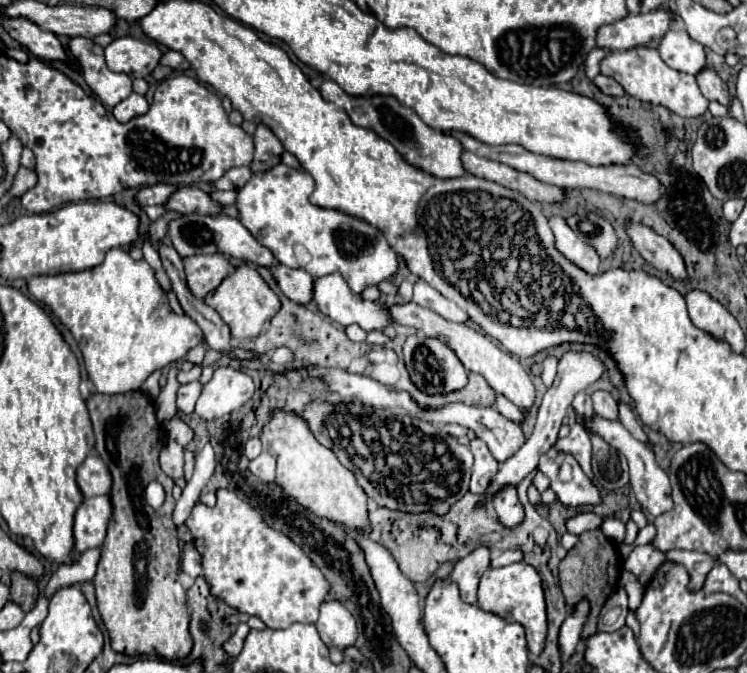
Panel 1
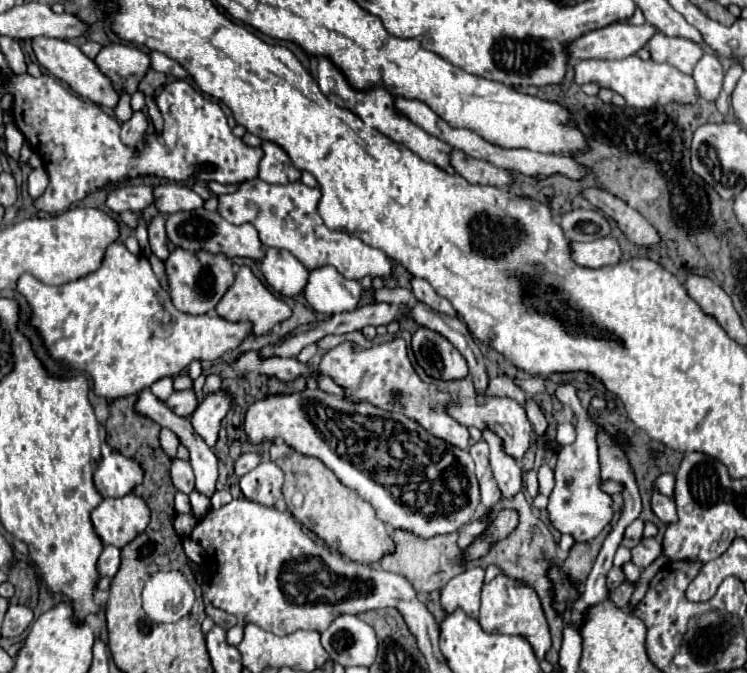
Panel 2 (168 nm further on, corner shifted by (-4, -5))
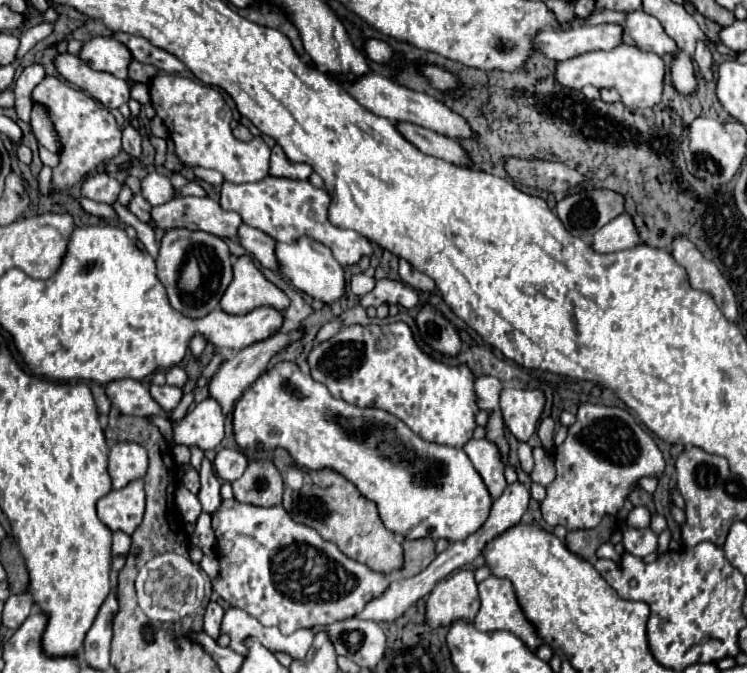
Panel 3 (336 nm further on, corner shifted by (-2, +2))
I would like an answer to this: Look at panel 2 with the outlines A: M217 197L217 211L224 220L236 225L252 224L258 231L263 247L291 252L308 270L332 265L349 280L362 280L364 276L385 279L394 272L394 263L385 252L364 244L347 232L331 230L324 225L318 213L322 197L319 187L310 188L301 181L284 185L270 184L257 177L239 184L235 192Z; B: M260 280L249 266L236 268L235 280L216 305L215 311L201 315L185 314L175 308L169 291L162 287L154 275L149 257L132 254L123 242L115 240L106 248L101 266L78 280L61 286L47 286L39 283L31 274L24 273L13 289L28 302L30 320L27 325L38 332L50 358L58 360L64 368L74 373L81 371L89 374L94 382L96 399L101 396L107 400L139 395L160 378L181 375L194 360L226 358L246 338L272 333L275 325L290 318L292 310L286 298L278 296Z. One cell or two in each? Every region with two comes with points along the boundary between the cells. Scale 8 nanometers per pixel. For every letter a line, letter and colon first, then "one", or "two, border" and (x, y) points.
A: one
B: two, border (214, 311), (230, 321), (248, 321), (252, 325), (252, 333), (254, 335)

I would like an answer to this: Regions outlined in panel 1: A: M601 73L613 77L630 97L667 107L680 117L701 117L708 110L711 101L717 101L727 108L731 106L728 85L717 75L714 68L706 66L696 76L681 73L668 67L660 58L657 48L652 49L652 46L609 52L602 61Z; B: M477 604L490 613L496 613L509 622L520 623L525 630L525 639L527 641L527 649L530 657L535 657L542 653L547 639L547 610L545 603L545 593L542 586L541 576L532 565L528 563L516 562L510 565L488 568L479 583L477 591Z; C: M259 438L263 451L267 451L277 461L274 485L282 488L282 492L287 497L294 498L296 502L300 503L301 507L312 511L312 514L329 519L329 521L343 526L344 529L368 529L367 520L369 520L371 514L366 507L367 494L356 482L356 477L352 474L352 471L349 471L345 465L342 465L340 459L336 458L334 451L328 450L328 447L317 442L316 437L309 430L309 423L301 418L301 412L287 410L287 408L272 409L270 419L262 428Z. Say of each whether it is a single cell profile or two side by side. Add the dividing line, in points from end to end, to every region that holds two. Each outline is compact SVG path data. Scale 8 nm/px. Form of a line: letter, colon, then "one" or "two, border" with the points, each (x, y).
A: two, border (696, 76), (695, 79), (699, 90), (710, 101)
B: one
C: one

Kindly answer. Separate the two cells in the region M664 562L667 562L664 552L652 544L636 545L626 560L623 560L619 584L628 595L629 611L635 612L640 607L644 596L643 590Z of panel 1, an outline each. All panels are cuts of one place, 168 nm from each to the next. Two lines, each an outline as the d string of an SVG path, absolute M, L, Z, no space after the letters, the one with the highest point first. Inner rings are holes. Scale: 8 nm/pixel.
M636 545L627 555L626 560L623 560L623 570L635 575L635 578L639 580L640 586L645 590L664 562L667 562L664 552L656 549L654 545Z
M626 570L622 571L619 584L624 587L628 595L629 611L635 612L642 604L643 587L640 586L639 580L635 578L635 575L627 573Z

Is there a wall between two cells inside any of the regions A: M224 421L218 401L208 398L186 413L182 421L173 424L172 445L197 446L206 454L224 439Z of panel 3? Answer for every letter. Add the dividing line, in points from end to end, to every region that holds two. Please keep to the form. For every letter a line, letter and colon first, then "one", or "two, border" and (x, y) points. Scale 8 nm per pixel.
A: one

